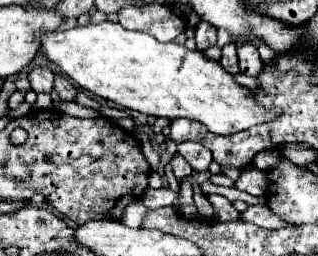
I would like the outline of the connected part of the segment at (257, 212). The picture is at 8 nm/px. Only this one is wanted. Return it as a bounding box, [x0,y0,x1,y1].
[241,206,289,230]

